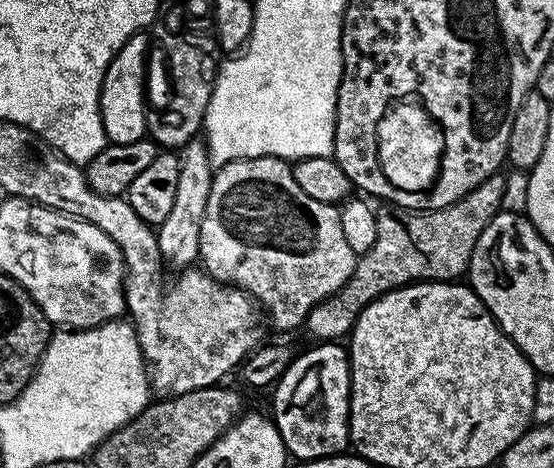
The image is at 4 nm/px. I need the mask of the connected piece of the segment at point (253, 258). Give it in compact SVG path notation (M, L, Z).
M261 156L260 158L244 158L233 160L221 165L215 171L212 190L208 194L208 210L204 210L204 222L200 222L200 250L198 251L200 264L210 275L215 276L221 284L229 284L231 288L238 288L248 293L250 299L260 305L261 311L270 315L270 320L278 328L299 328L306 323L306 315L320 302L324 302L340 286L348 282L348 278L354 269L356 253L352 246L344 239L344 229L340 226L340 211L335 205L316 202L316 198L308 198L304 190L296 183L293 167L279 156Z

